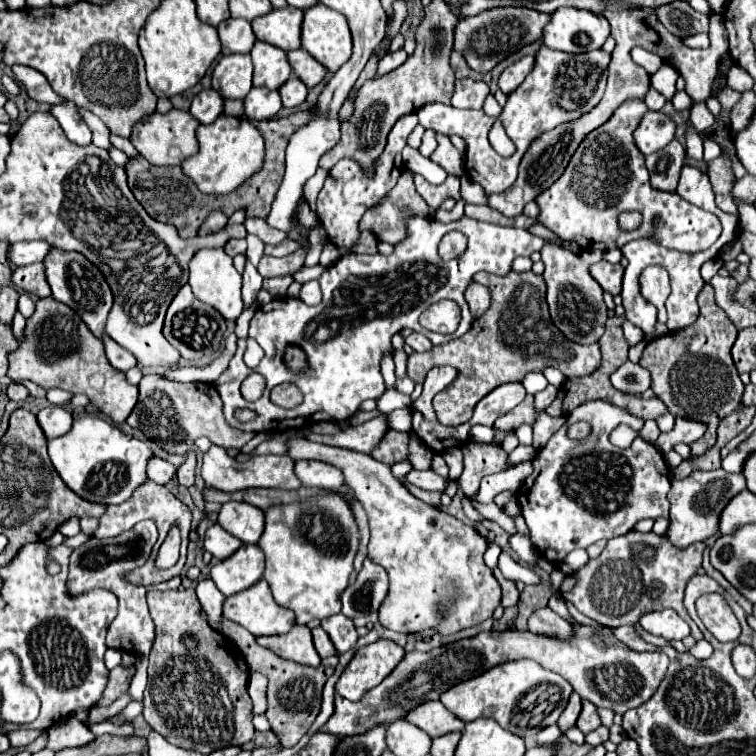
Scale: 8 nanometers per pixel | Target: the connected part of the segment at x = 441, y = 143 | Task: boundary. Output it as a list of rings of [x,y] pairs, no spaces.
[[[436,133],[438,147],[432,153],[432,161],[438,163],[442,169],[446,169],[450,175],[464,175],[464,157],[462,153],[450,143],[446,135]]]

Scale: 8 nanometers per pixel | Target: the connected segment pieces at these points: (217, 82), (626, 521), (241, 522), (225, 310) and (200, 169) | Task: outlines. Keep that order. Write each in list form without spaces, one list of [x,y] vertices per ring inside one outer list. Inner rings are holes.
[[[226,53],[212,71],[212,89],[224,99],[244,99],[252,89],[252,61],[248,53]]]
[[[604,399],[586,401],[566,417],[564,427],[536,453],[534,473],[516,497],[530,529],[530,539],[548,561],[560,563],[578,547],[626,535],[642,519],[668,517],[670,503],[666,495],[670,489],[670,469],[662,453],[642,437],[638,437],[630,449],[620,451],[614,447],[608,435],[620,423],[640,431],[644,419]],[[576,421],[588,421],[592,425],[592,435],[576,443],[574,453],[570,453],[566,429]]]
[[[228,501],[218,513],[218,525],[242,543],[258,543],[264,531],[264,511],[248,503]]]
[[[200,249],[192,261],[190,261],[190,287],[202,303],[212,305],[216,311],[224,315],[224,319],[236,321],[238,315],[244,309],[242,297],[240,297],[240,287],[242,287],[242,275],[234,269],[232,257],[224,253],[224,249]]]
[[[220,115],[210,125],[200,125],[196,131],[200,151],[190,159],[182,161],[182,171],[188,175],[196,187],[204,193],[232,193],[238,189],[252,173],[262,167],[264,161],[264,139],[258,129],[244,117]]]

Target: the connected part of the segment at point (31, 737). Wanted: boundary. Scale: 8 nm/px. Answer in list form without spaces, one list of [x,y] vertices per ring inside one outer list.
[[[20,729],[12,731],[8,734],[10,744],[12,747],[19,748],[24,747],[32,743],[37,737],[39,737],[44,731]]]

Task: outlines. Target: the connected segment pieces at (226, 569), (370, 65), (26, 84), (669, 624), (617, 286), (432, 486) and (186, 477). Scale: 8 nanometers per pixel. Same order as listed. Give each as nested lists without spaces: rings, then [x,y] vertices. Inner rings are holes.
[[[242,545],[228,559],[216,563],[210,571],[216,587],[228,597],[252,587],[264,573],[264,553],[258,545]]]
[[[380,55],[372,57],[372,59],[366,63],[364,71],[360,73],[360,79],[358,79],[358,81],[356,81],[356,85],[354,85],[354,91],[356,91],[358,87],[362,87],[362,85],[364,85],[364,81],[368,81],[368,79],[372,79],[372,77],[376,75],[376,63],[378,63],[378,59],[380,59]]]
[[[14,65],[12,71],[14,71],[16,81],[26,89],[30,99],[34,99],[36,103],[44,103],[44,105],[52,107],[56,103],[64,103],[66,101],[64,97],[60,97],[60,95],[56,95],[52,91],[48,79],[40,71],[36,71],[32,67],[26,67],[26,65]]]
[[[672,609],[652,611],[640,619],[640,625],[644,631],[660,635],[664,639],[684,639],[690,635],[688,623],[684,623]]]
[[[602,259],[602,261],[594,263],[594,265],[590,265],[590,275],[610,295],[618,295],[620,293],[620,289],[622,289],[622,273],[624,273],[624,267],[620,263],[612,265],[612,263]]]
[[[412,469],[406,477],[418,477],[416,485],[418,485],[420,489],[426,489],[426,491],[438,491],[438,493],[444,493],[446,487],[448,487],[448,479],[436,475],[432,469],[428,469],[428,471]]]
[[[190,455],[186,459],[186,463],[178,469],[178,483],[184,485],[184,487],[194,485],[194,469],[196,469],[196,457]]]

